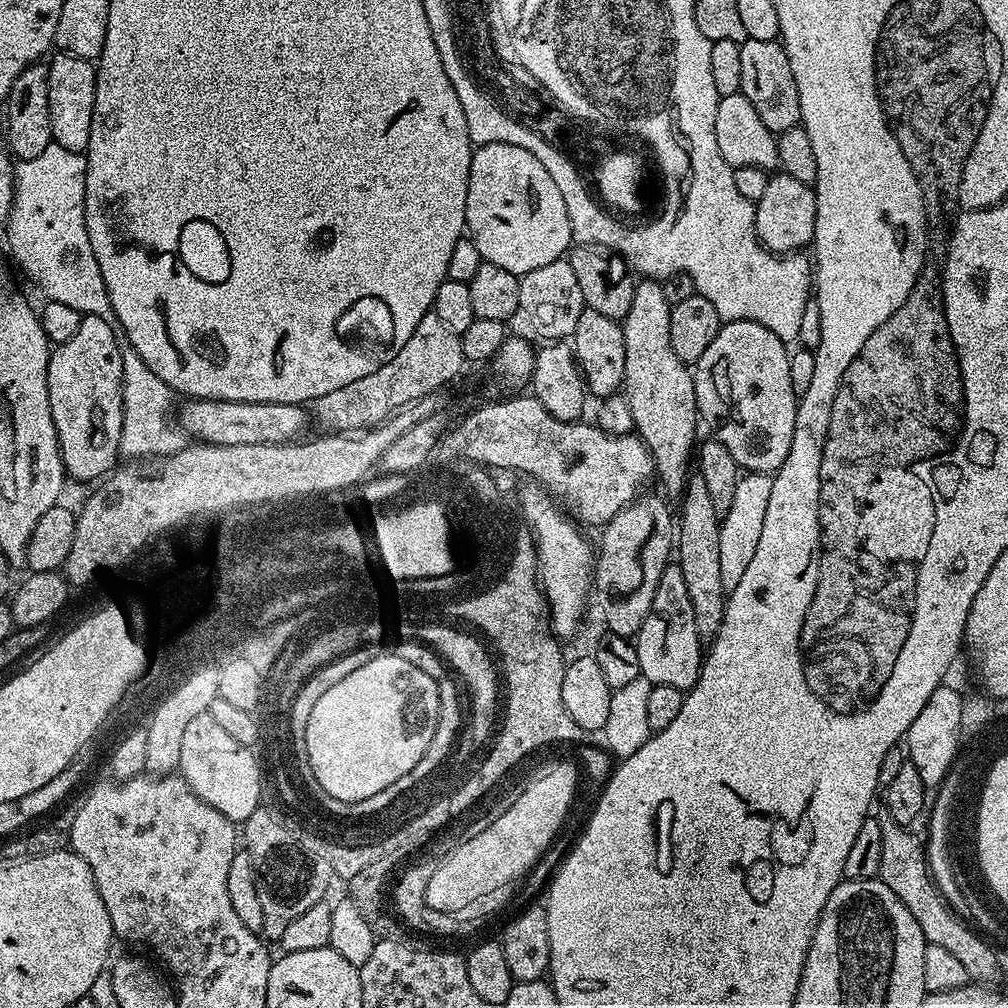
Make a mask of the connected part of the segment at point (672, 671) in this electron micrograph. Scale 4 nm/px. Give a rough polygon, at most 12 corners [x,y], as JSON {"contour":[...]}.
{"contour":[[679,563],[634,643],[649,684],[698,682],[702,642]]}

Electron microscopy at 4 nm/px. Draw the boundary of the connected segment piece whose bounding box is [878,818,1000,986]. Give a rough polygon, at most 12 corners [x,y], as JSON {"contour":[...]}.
{"contour":[[884,818],[878,879],[925,941],[985,986],[1000,960],[932,879],[926,844]]}

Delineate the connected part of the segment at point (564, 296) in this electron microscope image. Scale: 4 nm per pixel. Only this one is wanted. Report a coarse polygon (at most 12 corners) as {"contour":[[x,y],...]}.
{"contour":[[567,259],[520,277],[520,312],[545,341],[571,338],[584,309]]}

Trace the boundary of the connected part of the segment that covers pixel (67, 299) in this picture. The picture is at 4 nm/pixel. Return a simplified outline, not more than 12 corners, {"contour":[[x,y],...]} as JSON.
{"contour":[[85,153],[15,165],[6,225],[46,299],[115,325]]}

